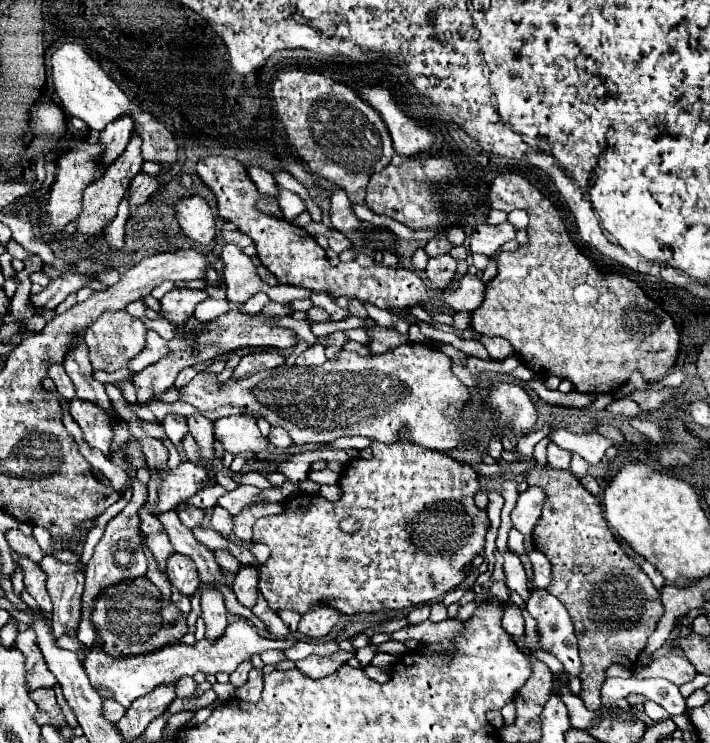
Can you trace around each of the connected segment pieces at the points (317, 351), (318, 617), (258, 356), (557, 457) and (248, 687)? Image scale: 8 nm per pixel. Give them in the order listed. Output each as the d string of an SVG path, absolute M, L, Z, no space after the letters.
M319 337L315 345L307 347L301 355L297 355L295 363L297 365L323 365L325 363L325 339L327 337Z
M319 605L319 609L311 609L301 615L299 633L305 637L325 637L339 621L339 617L341 613L335 613L331 605Z
M255 349L241 357L239 365L233 371L233 377L243 377L247 373L257 373L263 369L273 369L283 363L285 363L285 355L281 355L277 349Z
M549 443L547 447L547 463L555 469L569 469L569 461L571 461L571 453L561 449L555 443Z
M253 669L249 673L247 683L237 689L237 697L243 699L243 701L257 701L259 695L261 695L261 687L263 687L263 673Z

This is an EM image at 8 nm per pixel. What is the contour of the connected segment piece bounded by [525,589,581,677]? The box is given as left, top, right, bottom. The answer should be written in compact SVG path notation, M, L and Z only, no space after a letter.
M533 589L525 603L529 615L537 621L537 637L543 651L555 655L569 675L579 677L581 661L573 623L567 609L547 589Z

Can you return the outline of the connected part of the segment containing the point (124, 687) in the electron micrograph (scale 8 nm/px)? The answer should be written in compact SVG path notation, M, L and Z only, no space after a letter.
M239 619L231 625L227 625L225 633L215 639L201 639L195 645L175 645L175 647L161 647L153 653L143 653L137 657L107 657L107 653L91 649L87 651L87 657L83 659L83 667L85 673L91 681L91 687L95 691L107 689L109 693L113 693L113 699L119 701L123 707L131 705L135 699L145 697L147 693L151 693L157 685L161 683L173 683L181 677L193 677L195 673L205 673L205 675L217 675L217 673L233 673L235 667L243 661L249 661L251 655L259 655L267 649L279 649L285 651L289 647L293 647L297 643L297 639L269 639L257 633L257 629L245 621Z

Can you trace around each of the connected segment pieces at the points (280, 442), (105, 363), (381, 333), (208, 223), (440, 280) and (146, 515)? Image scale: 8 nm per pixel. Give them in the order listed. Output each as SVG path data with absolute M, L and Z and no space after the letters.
M271 427L269 441L271 441L275 447L281 447L281 449L285 449L285 447L289 447L289 445L293 443L291 437L289 437L289 433L287 433L285 429L281 429L281 427Z
M125 309L121 311L103 311L87 329L85 329L85 343L89 347L89 361L95 371L117 371L129 365L133 357L137 357L146 346L147 329L135 317L131 317Z
M363 325L363 329L367 331L369 341L365 343L365 347L377 355L377 353L385 353L391 351L403 343L407 343L407 337L401 335L395 327L381 327L381 325Z
M189 197L177 203L177 219L187 237L207 245L215 235L213 211L201 197Z
M445 253L445 255L437 255L437 257L429 257L425 277L431 281L431 289L441 291L449 285L455 271L457 271L455 257L451 253Z
M144 507L140 508L138 515L141 522L140 530L146 536L157 531L164 531L159 520Z

